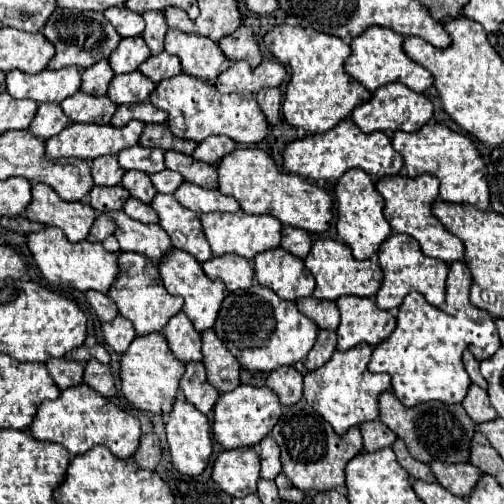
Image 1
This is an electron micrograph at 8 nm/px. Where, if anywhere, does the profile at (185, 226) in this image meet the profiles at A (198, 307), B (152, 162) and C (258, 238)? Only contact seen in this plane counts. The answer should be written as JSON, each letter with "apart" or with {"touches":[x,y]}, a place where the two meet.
{"A":{"touches":[188,253]},"B":"apart","C":{"touches":[204,235]}}

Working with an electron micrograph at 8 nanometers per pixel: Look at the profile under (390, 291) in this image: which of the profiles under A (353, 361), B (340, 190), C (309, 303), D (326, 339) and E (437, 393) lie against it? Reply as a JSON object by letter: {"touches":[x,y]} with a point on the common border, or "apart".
{"A":"apart","B":{"touches":[381,243]},"C":"apart","D":"apart","E":{"touches":[422,295]}}

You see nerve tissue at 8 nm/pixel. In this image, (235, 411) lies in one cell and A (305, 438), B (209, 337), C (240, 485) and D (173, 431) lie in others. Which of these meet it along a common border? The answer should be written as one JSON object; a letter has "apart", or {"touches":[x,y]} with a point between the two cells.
{"A":{"touches":[277,421]},"B":{"touches":[231,390]},"C":{"touches":[238,447]},"D":{"touches":[210,432]}}

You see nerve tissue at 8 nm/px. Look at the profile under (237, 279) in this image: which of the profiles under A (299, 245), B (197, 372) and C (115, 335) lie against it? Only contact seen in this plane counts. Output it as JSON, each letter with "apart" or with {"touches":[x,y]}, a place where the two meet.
{"A":"apart","B":"apart","C":"apart"}

